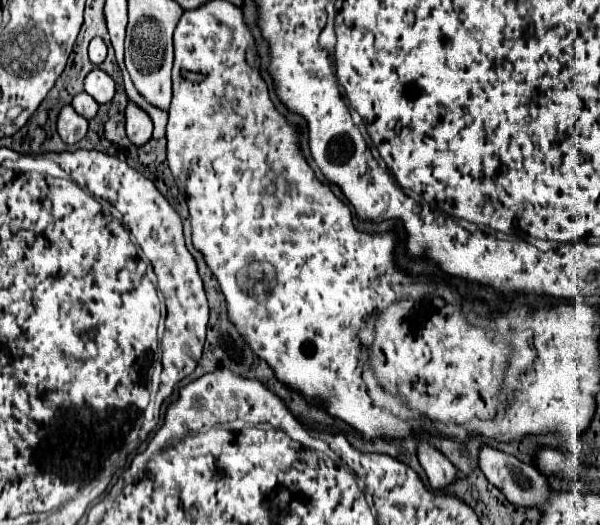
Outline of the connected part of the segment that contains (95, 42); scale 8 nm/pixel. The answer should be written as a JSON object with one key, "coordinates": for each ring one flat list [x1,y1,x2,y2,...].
{"coordinates":[[93,37,91,43,89,43,89,59,95,65,99,65,101,61,105,61,105,57,107,57,107,45,105,45,105,41,101,37]]}

